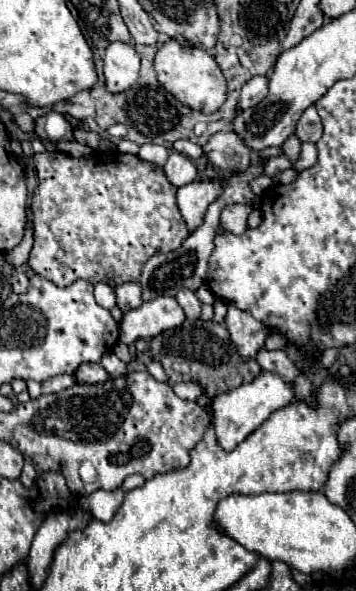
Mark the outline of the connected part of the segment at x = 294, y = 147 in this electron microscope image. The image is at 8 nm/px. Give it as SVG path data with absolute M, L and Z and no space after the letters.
M292 135L292 137L288 137L286 139L286 143L282 145L282 151L290 157L290 161L292 163L296 163L298 161L298 157L300 157L300 141Z

